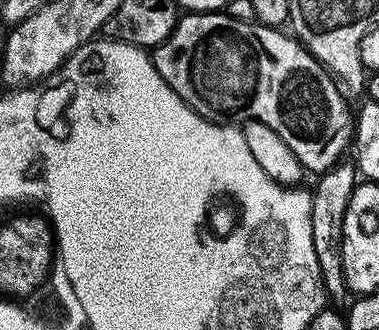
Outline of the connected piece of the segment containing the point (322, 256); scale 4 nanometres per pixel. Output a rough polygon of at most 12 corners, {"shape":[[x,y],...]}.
{"shape":[[338,162],[311,188],[311,242],[321,285],[350,303],[343,274],[343,218],[357,189],[352,163]]}

